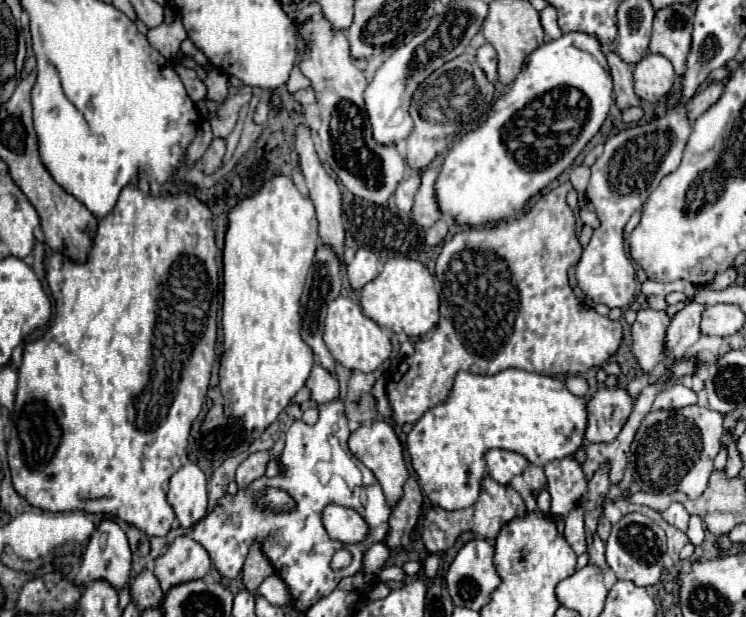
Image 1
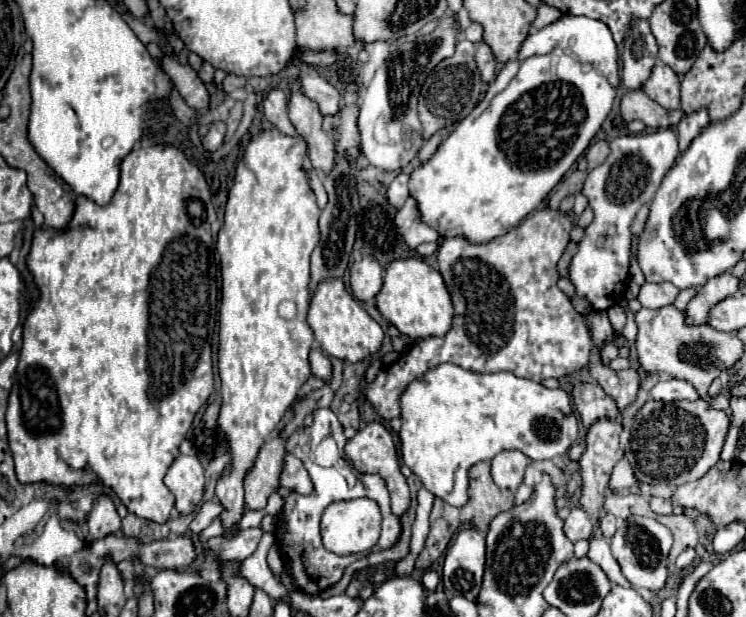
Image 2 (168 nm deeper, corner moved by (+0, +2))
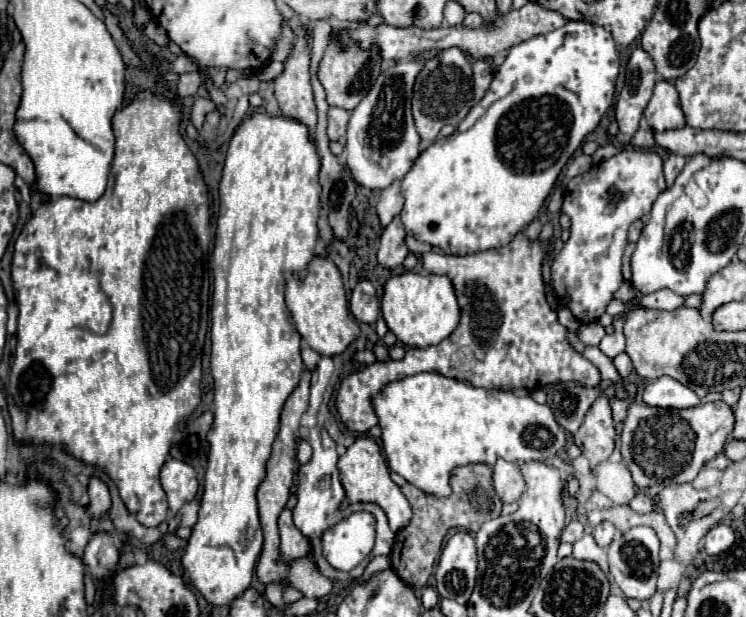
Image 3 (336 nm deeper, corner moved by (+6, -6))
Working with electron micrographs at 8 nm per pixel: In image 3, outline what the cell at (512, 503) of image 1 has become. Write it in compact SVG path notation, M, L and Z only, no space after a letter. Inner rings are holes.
M473 463L473 465L463 465L463 467L455 467L451 471L451 479L449 485L453 489L453 493L445 499L427 499L433 497L429 493L421 493L417 487L413 487L411 483L405 483L401 489L405 491L411 507L413 507L413 519L407 527L403 527L401 531L397 531L395 537L395 545L391 551L391 567L397 571L397 575L411 587L425 587L427 579L433 573L433 565L435 559L441 555L441 543L443 537L447 535L447 531L451 527L463 527L471 533L479 531L479 527L493 519L499 517L501 513L501 499L497 497L497 493L493 491L493 481L491 481L493 469L485 463Z

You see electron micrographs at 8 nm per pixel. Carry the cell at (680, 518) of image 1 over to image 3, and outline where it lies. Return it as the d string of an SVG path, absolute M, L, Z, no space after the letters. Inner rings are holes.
M639 489L639 491L635 493L635 497L631 499L629 507L631 507L633 511L637 511L637 513L651 513L651 511L653 511L653 499L651 499L643 489Z

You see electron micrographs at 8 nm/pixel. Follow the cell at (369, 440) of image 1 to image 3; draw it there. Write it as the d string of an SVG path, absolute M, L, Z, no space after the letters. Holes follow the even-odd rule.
M371 437L355 439L355 443L347 449L347 453L343 457L339 457L337 469L339 469L339 479L341 479L341 485L345 487L345 495L347 495L349 503L375 503L375 505L379 505L385 511L385 515L389 519L389 527L393 531L399 531L401 527L405 527L409 523L411 505L409 505L407 497L401 493L401 489L391 481L389 467L381 455L381 449Z

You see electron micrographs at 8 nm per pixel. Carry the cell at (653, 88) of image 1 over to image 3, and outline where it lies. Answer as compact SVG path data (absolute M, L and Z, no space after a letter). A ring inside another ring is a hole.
M657 81L653 97L645 109L645 125L651 131L669 131L685 127L679 95L671 81Z

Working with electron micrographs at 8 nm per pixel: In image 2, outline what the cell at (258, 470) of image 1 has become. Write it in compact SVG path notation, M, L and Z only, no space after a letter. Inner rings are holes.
M271 435L259 449L253 467L247 471L245 487L245 507L263 509L267 497L279 487L279 473L285 457L285 441Z

